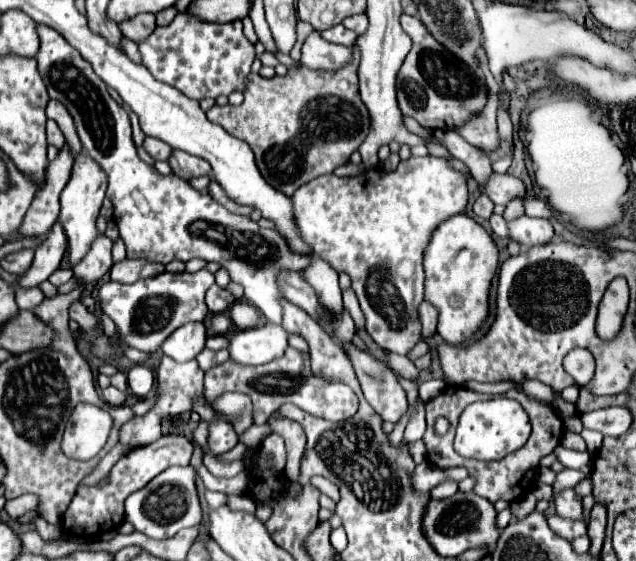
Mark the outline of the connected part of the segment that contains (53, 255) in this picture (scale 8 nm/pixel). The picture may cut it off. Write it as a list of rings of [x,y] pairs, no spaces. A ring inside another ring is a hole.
[[[55,222],[47,238],[35,248],[33,264],[27,270],[27,274],[19,278],[19,284],[29,288],[29,286],[37,286],[43,280],[47,280],[59,268],[65,252],[67,252],[67,236],[63,232],[63,226]]]

